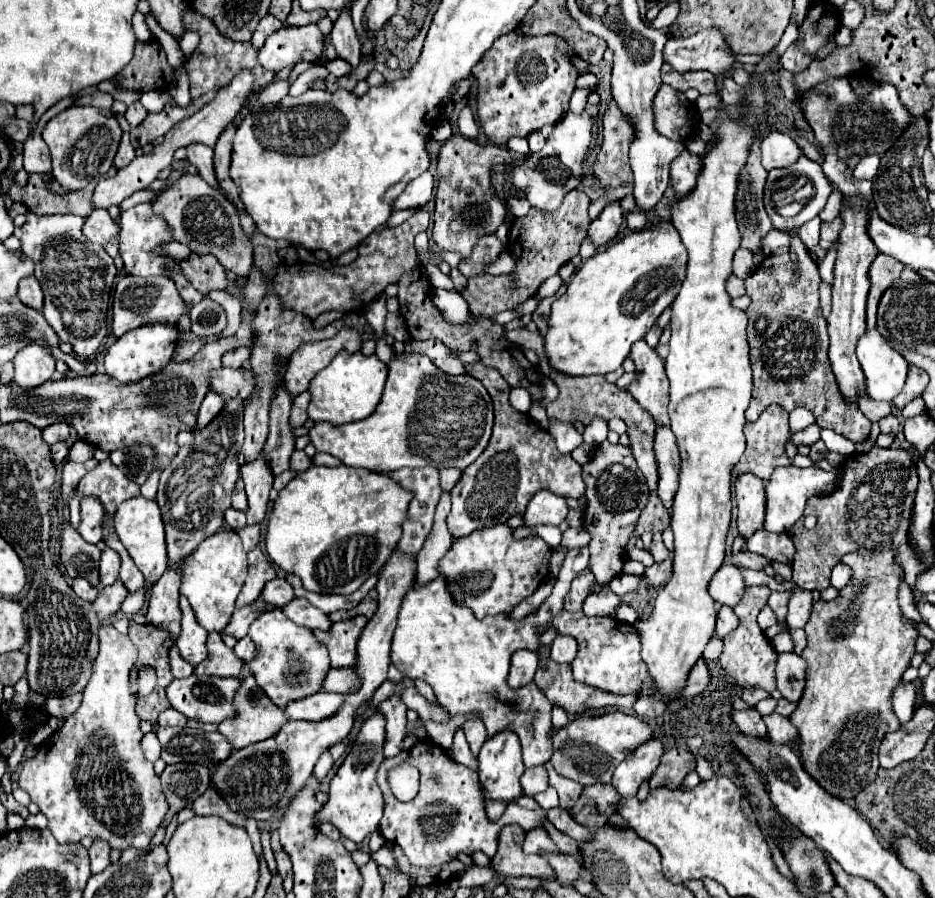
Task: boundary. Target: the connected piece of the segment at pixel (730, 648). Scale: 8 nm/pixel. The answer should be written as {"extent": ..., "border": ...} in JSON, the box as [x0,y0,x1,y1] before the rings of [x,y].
{"extent":[718,585,776,693],"border":[[[760,585],[760,587],[746,587],[740,603],[734,607],[734,613],[740,619],[738,629],[734,629],[726,639],[724,639],[724,651],[718,659],[720,667],[724,669],[724,673],[728,675],[728,679],[738,685],[738,687],[760,687],[768,693],[772,693],[776,689],[774,683],[774,665],[776,665],[776,651],[770,645],[770,641],[766,639],[764,631],[758,627],[756,623],[756,615],[760,613],[760,609],[766,605],[770,597],[770,589]]]}

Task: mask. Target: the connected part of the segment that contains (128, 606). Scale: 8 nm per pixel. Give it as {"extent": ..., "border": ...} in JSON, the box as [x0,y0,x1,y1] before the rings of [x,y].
{"extent":[120,589,146,615],"border":[[[140,589],[140,591],[136,591],[136,593],[130,593],[126,599],[124,599],[124,603],[122,603],[122,607],[120,607],[120,613],[124,613],[124,615],[136,615],[140,609],[142,609],[142,605],[144,605],[144,595],[146,595],[146,589]]]}

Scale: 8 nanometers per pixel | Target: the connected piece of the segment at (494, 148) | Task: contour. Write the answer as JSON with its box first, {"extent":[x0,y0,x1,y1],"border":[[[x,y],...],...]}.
{"extent":[432,135,513,257],"border":[[[452,135],[440,149],[438,155],[438,185],[436,185],[436,211],[434,211],[434,231],[432,237],[438,243],[442,251],[460,253],[462,257],[468,257],[474,249],[474,245],[480,241],[480,237],[494,235],[498,227],[504,223],[504,207],[498,203],[496,193],[490,185],[490,167],[503,164],[511,166],[513,158],[508,150],[498,145],[478,145],[462,135]]]}

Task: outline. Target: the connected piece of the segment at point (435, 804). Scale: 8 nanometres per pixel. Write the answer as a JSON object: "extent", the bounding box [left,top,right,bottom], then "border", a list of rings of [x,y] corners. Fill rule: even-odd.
{"extent":[376,741,546,867],"border":[[[420,741],[410,751],[402,751],[392,759],[384,759],[384,765],[380,765],[378,769],[376,781],[386,799],[380,833],[386,841],[400,845],[414,867],[436,867],[456,859],[458,853],[472,855],[476,851],[482,851],[492,857],[496,853],[498,833],[504,825],[516,823],[528,831],[532,827],[538,827],[542,819],[546,819],[542,808],[530,811],[513,802],[506,807],[502,819],[490,821],[484,809],[484,793],[478,783],[478,775],[470,767],[452,761],[436,743]],[[402,763],[410,763],[420,771],[420,793],[410,803],[400,803],[392,795],[386,781],[388,771]]]}

